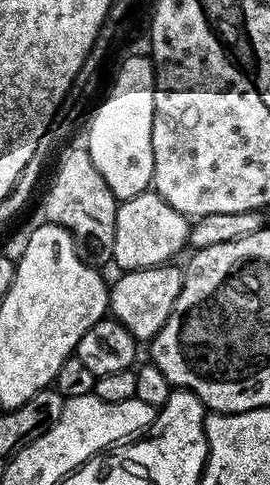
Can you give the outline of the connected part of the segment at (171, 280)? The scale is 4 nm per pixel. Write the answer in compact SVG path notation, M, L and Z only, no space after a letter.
M163 265L160 267L145 267L135 271L122 271L119 279L109 284L110 310L109 314L132 333L139 341L149 341L160 333L164 321L168 321L168 313L172 313L172 305L176 305L176 297L180 297L182 288L181 266Z

